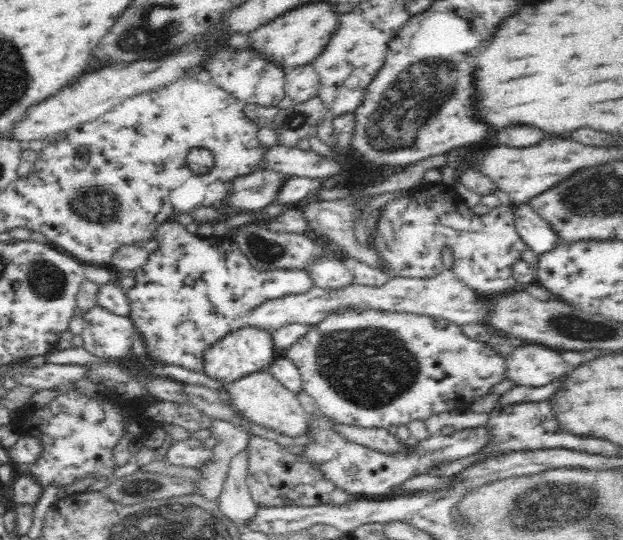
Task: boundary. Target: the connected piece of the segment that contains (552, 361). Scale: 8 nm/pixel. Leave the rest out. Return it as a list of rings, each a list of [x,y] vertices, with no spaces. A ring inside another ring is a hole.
[[[537,344],[514,346],[506,356],[509,385],[545,386],[573,370],[561,356],[561,350]]]

